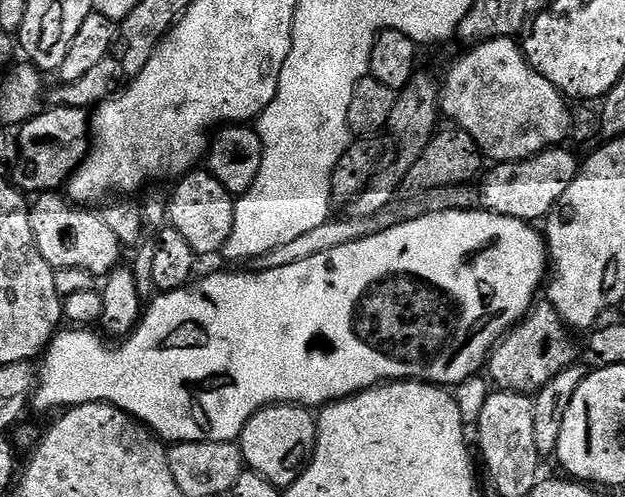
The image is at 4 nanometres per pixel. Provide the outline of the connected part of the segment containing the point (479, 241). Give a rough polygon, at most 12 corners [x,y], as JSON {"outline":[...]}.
{"outline":[[441,208],[64,329],[34,409],[235,442],[266,406],[456,388],[544,235]]}

